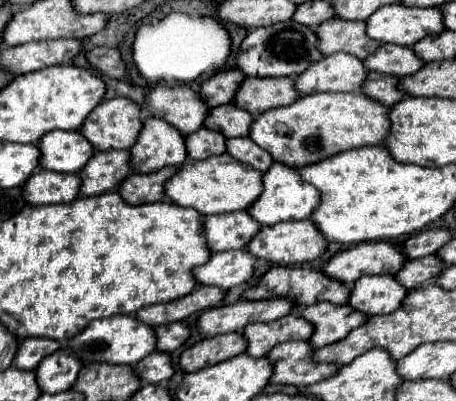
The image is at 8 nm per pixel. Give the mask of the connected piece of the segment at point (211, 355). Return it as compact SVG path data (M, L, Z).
M241 333L215 335L185 349L179 357L179 367L181 371L189 373L225 359L231 359L243 351L245 351L245 339Z

